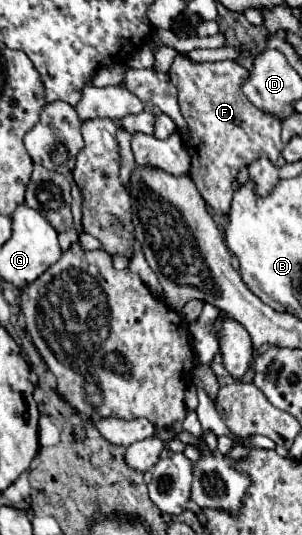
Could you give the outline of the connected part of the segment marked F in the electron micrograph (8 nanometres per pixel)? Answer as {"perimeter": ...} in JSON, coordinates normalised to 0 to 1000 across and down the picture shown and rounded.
{"perimeter":[[[583,107],[563,125],[563,148],[589,163],[596,211],[623,234],[616,282],[629,290],[629,335],[656,350],[675,376],[748,402],[768,376],[768,338],[801,308],[828,308],[854,293],[887,293],[914,305],[940,267],[927,264],[927,226],[881,219],[828,196],[801,174],[801,155],[821,148],[821,129],[781,114],[629,118]]]}

